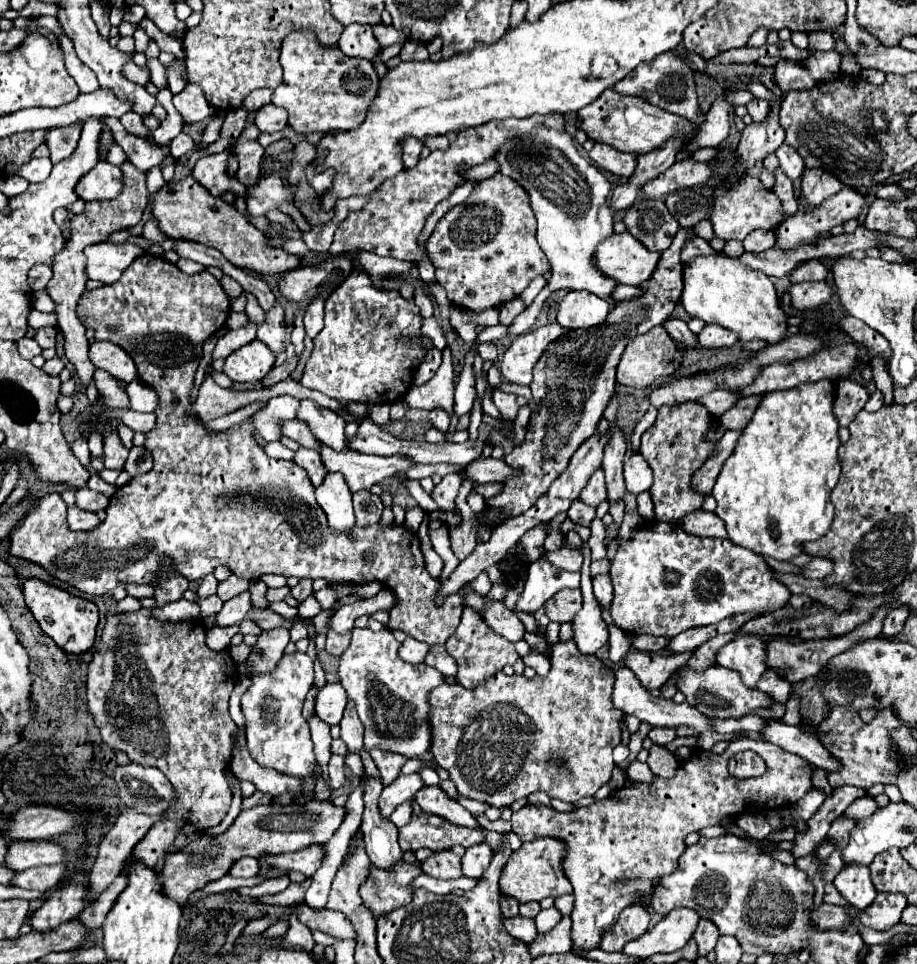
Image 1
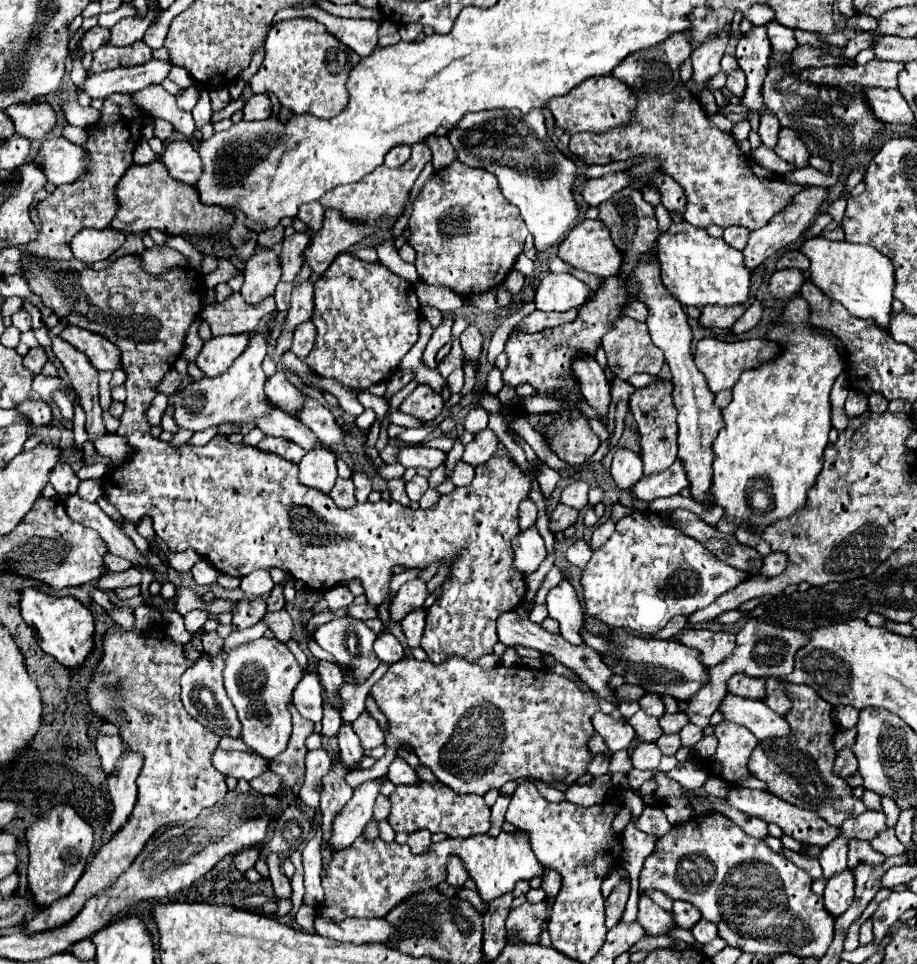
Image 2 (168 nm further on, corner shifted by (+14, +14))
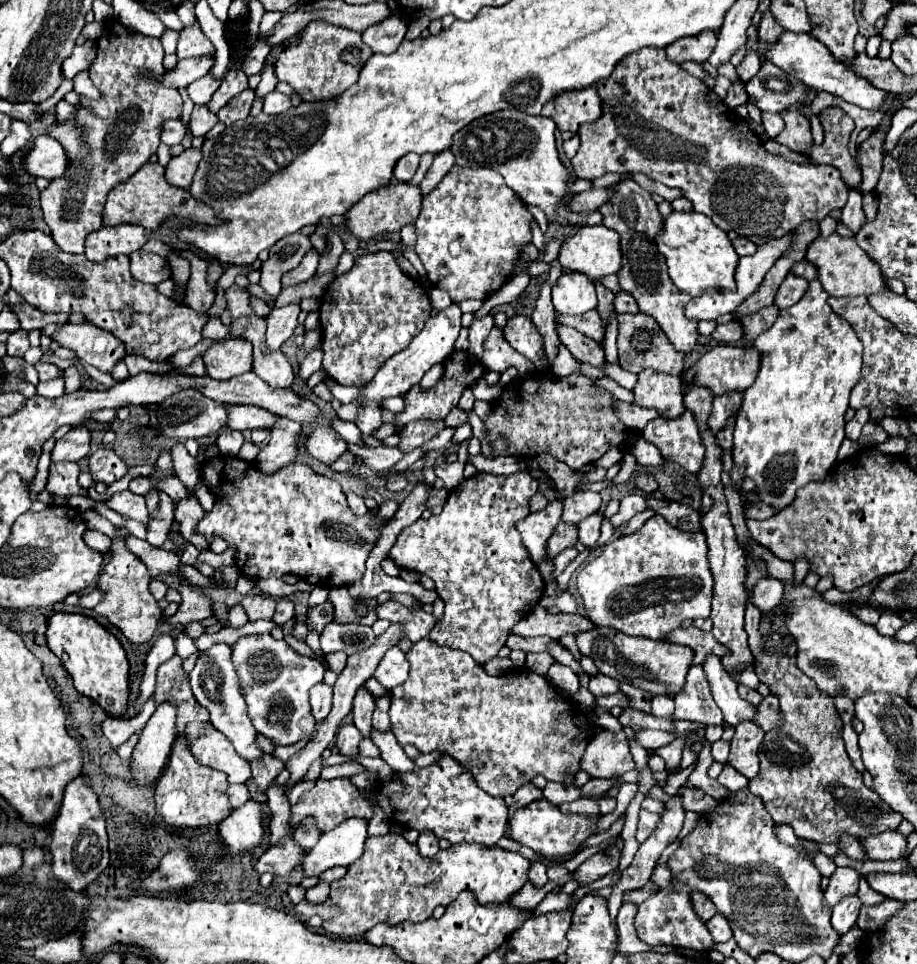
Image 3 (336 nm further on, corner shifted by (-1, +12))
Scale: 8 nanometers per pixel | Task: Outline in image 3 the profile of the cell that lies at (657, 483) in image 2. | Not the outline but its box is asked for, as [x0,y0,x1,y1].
[608,494,648,528]

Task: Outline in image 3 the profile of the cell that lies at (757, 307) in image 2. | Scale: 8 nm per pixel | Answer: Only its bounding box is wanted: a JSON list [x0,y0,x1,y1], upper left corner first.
[712,320,742,344]

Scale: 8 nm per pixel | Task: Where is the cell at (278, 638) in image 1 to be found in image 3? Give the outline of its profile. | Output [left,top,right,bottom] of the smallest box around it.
[242,594,276,620]

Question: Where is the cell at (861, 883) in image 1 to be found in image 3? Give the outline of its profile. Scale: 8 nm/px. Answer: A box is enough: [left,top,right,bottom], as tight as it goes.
[832,896,862,934]

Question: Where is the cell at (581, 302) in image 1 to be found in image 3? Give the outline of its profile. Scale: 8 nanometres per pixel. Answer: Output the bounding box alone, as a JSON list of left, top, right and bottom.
[552,272,598,314]

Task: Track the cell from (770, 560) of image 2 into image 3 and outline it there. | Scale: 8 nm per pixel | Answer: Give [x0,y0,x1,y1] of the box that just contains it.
[752,578,784,612]

